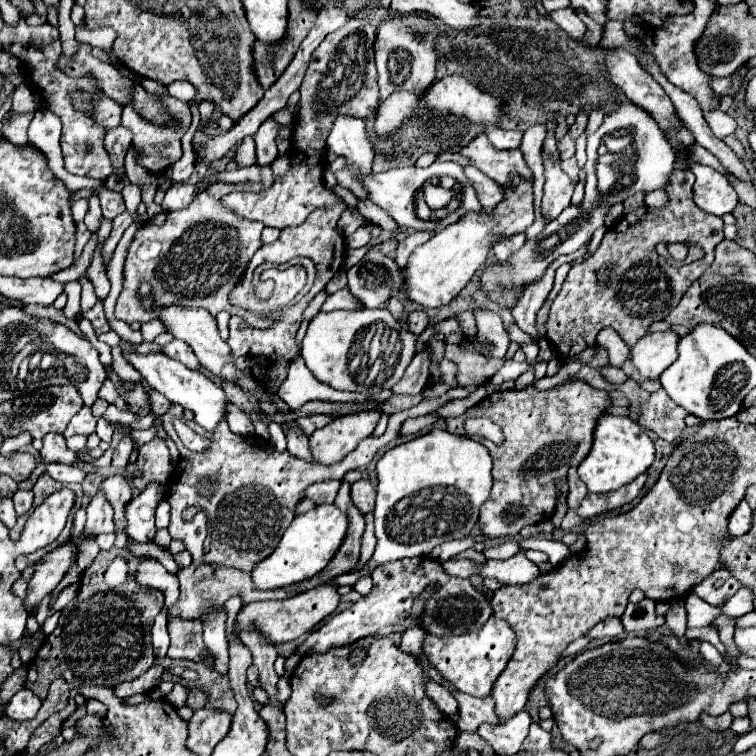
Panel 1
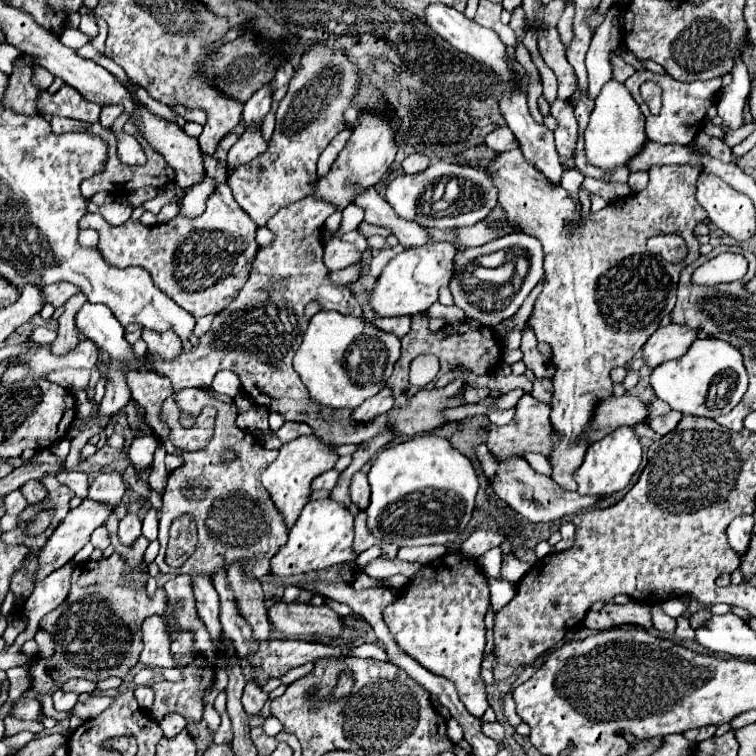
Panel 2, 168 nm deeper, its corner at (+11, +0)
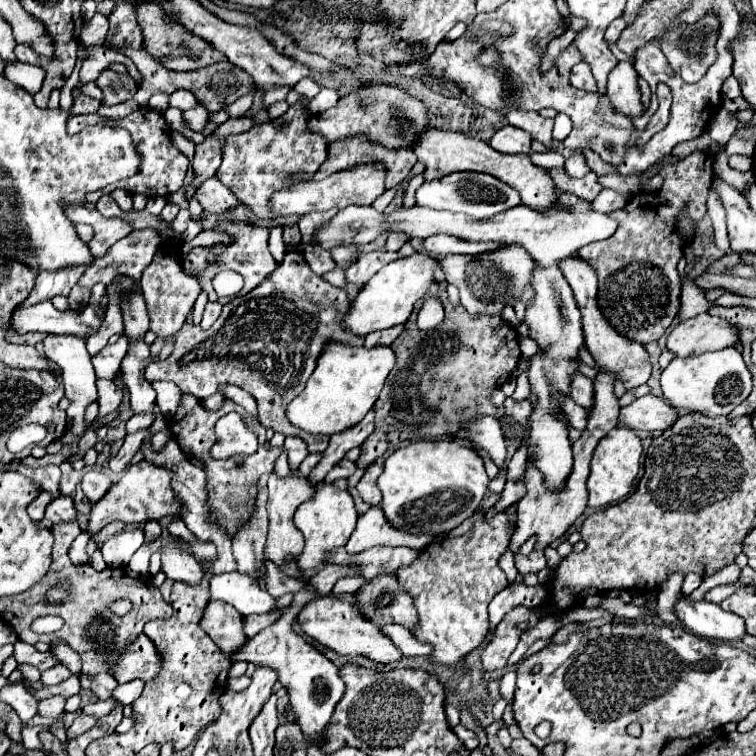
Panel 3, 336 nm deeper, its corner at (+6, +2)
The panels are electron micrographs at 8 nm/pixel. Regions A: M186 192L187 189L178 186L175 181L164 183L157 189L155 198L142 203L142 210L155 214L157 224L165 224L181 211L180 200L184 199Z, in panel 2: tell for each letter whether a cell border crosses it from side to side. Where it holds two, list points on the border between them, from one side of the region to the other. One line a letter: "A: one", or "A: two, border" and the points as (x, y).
A: two, border (179, 204), (174, 201), (168, 202), (156, 215)

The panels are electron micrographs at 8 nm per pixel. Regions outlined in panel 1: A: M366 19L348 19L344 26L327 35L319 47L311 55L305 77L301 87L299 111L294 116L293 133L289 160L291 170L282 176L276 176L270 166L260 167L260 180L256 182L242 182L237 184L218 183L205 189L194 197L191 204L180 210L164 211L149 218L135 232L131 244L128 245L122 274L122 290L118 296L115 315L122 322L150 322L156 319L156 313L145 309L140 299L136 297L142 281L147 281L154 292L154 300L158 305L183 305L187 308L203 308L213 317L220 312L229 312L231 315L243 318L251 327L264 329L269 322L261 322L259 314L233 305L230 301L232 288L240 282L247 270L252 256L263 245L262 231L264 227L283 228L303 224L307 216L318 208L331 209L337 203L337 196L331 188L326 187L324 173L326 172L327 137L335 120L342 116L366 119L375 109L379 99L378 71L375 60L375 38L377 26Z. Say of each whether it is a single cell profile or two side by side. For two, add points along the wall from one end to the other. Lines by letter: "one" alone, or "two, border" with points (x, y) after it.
A: two, border (274, 176), (267, 189), (233, 190), (223, 200), (233, 212), (257, 220), (264, 226)

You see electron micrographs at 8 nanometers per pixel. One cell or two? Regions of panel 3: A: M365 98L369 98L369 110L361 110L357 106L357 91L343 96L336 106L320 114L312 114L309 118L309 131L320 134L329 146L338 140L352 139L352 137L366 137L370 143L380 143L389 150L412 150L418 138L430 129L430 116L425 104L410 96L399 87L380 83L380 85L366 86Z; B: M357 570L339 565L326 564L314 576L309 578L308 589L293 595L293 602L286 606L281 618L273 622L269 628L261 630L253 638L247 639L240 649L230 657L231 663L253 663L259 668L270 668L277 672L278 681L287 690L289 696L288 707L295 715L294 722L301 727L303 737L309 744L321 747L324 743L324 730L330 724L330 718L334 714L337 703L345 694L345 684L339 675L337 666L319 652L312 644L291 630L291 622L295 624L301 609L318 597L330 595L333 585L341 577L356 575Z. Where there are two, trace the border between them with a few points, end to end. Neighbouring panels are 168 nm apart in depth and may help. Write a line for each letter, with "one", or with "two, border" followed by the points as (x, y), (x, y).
A: one
B: one

